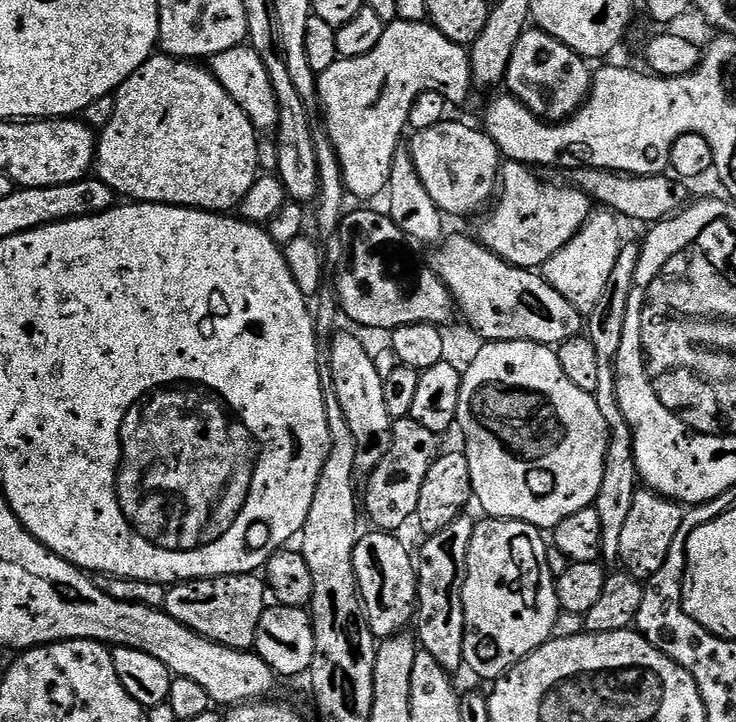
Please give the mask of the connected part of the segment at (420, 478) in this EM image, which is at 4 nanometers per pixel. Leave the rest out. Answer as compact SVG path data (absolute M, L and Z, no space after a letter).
M398 420L392 426L392 445L386 454L386 458L382 458L382 462L378 462L378 466L367 477L365 486L362 488L362 508L368 511L368 516L373 520L375 527L381 532L399 533L400 527L409 519L415 517L418 510L418 498L422 494L422 482L426 482L426 474L430 474L430 466L434 466L434 462L442 455L442 447L440 448L441 437L437 433L426 430L426 426L418 426L418 422L413 420Z

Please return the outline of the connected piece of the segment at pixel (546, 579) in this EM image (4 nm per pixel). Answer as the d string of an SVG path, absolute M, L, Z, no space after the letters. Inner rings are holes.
M491 518L481 519L476 524L474 534L470 538L470 550L466 558L466 574L464 575L464 585L462 586L462 606L464 607L464 662L467 671L472 671L474 675L481 676L487 682L495 681L511 670L515 664L525 660L534 650L538 650L548 640L553 639L552 631L554 622L559 618L561 610L556 593L556 577L550 574L550 566L546 566L546 550L548 544L544 540L545 533L541 529L530 526L526 522L517 520L493 520Z

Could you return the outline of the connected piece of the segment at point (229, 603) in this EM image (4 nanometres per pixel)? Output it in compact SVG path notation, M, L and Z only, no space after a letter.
M259 575L209 576L207 580L185 580L171 585L164 599L163 611L208 640L222 646L252 650L256 646L258 622L262 622L266 607L264 596L266 600L266 584Z

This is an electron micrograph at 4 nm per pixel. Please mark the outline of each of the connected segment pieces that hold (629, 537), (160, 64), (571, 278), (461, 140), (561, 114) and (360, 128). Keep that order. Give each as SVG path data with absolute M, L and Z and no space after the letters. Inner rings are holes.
M637 490L634 494L634 506L622 525L622 546L619 563L623 571L628 572L638 581L647 582L651 576L662 570L670 546L674 546L674 534L682 526L685 509L667 496L660 496L651 490Z
M153 54L114 95L114 118L98 132L94 172L117 197L141 204L200 208L204 212L228 214L239 209L258 179L258 130L207 67L175 56Z
M596 210L588 217L588 221L544 264L542 275L570 306L574 306L581 314L587 314L594 310L594 305L598 303L598 298L602 298L602 289L610 279L610 274L614 270L614 262L618 262L618 254L622 247L620 240L620 224L611 211Z
M445 118L438 126L415 133L410 151L418 178L422 178L422 186L426 186L441 213L449 217L468 216L497 195L502 157L487 132L452 119Z
M529 30L518 38L506 77L506 88L545 122L563 122L577 112L592 90L594 72L589 61L550 34Z
M395 19L391 24L385 27L378 46L374 46L374 50L370 50L370 54L362 54L353 60L341 60L339 58L334 62L334 66L330 66L330 70L319 73L318 83L320 86L320 107L322 109L323 127L328 130L328 137L338 154L338 160L342 166L342 176L344 178L344 186L349 197L357 196L360 202L372 202L375 196L383 197L388 187L388 179L390 178L390 166L394 162L394 143L392 140L399 138L408 128L408 119L410 118L410 106L414 106L414 98L418 98L420 92L437 92L448 99L449 105L464 104L468 100L468 95L474 92L472 83L472 67L468 61L469 49L463 44L455 44L450 42L450 38L446 38L446 34L442 34L430 22L419 24L418 22L406 22L405 20Z

